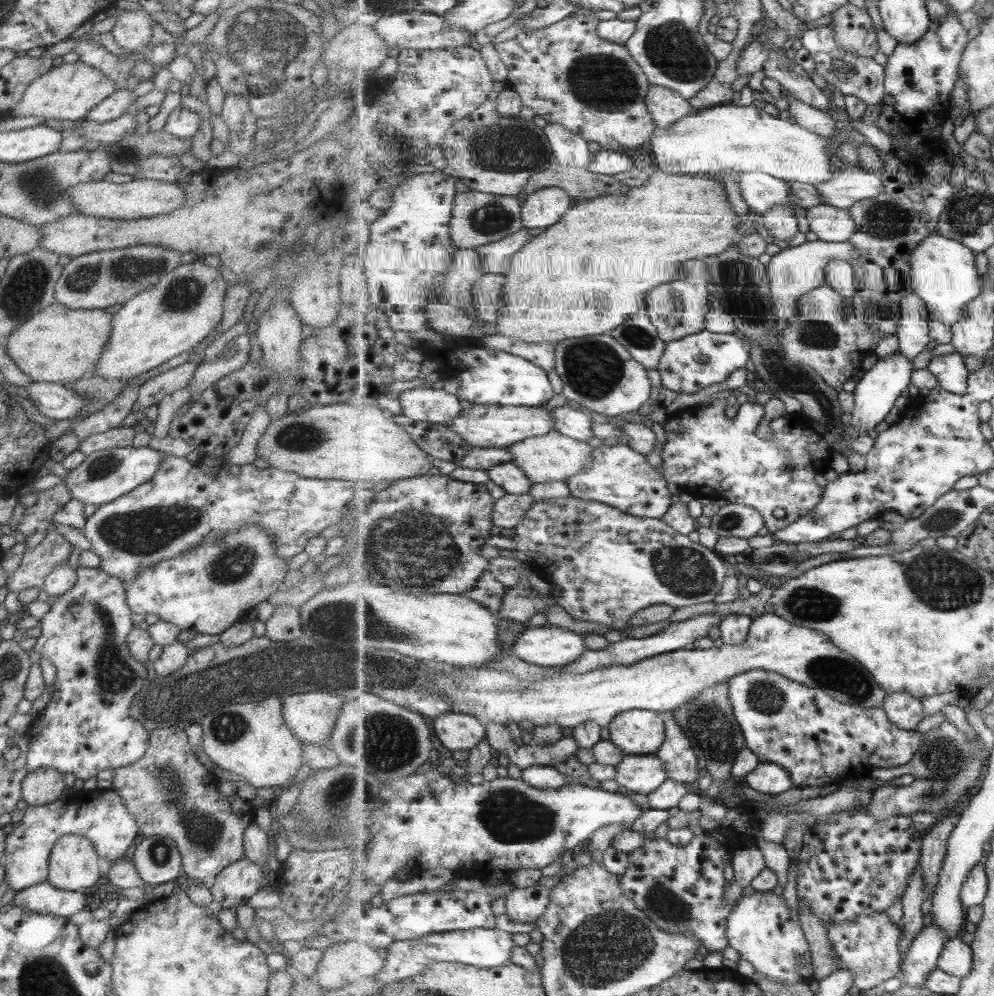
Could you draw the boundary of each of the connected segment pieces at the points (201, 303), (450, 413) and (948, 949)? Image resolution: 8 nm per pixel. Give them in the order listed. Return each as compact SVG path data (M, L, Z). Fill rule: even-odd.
M201 258L167 272L156 284L112 310L110 335L92 375L132 379L197 346L220 322L227 288L218 269L206 266Z
M407 389L400 393L403 415L418 421L429 421L446 425L459 416L461 402L459 396L444 389Z
M954 938L945 943L938 962L938 967L947 974L964 979L974 967L974 950L961 938Z

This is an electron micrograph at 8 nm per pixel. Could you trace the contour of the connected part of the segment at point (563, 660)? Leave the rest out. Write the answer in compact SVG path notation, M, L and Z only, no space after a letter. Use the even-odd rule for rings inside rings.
M547 624L527 628L516 638L512 650L525 663L563 668L575 664L575 660L581 660L589 649L582 635Z

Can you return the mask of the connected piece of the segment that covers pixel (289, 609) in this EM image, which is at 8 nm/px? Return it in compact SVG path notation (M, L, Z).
M293 605L274 607L269 619L265 623L265 638L273 642L297 640L303 636L300 628L298 608Z

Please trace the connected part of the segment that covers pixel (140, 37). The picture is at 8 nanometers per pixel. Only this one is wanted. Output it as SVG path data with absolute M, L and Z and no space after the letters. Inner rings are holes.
M123 9L109 30L119 47L136 51L149 44L152 23L145 11Z

